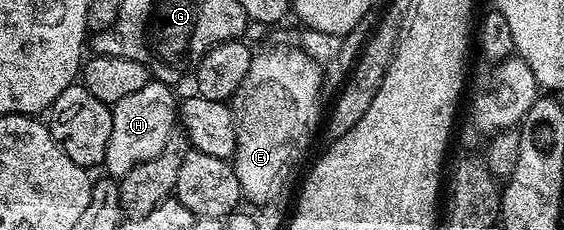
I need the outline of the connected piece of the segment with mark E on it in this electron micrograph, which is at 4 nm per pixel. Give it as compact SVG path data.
M267 47L264 51L255 51L249 61L248 72L245 73L244 79L235 88L235 91L231 93L229 98L229 106L231 108L231 117L233 119L233 125L235 126L235 150L233 152L233 168L235 170L235 176L239 182L239 190L242 198L247 199L252 205L260 205L262 203L269 203L273 200L278 200L283 191L283 182L287 179L287 174L291 171L291 166L298 161L303 155L303 150L311 143L311 123L307 119L311 119L315 115L315 110L319 107L319 97L321 98L321 92L323 90L323 68L319 63L315 64L315 59L311 55L306 55L299 47Z

